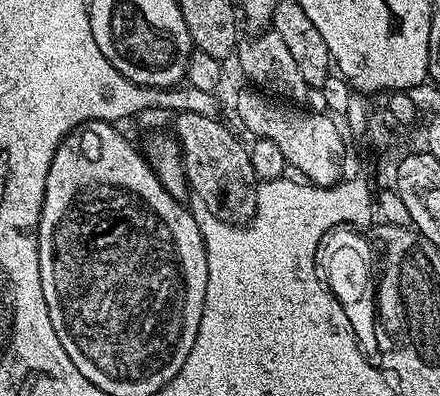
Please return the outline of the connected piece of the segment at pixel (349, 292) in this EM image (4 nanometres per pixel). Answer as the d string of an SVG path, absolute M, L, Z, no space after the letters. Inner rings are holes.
M346 222L334 224L334 228L330 230L322 243L323 248L316 251L316 263L313 265L313 277L320 282L322 288L327 289L333 302L340 306L347 328L350 328L351 333L356 334L354 338L364 338L364 330L372 326L372 290L368 290L368 286L372 286L374 247L365 235L363 238L360 234L363 233L358 232L358 228L354 225Z

